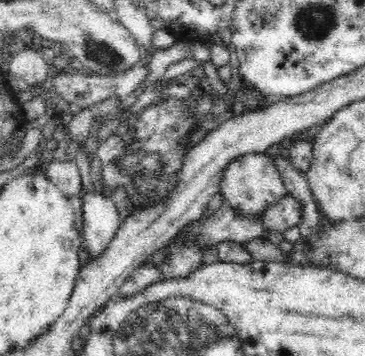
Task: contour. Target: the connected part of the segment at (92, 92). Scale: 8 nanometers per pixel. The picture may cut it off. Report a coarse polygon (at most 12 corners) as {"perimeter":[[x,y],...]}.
{"perimeter":[[149,65],[111,76],[56,74],[53,91],[82,107],[129,96],[149,76]]}

